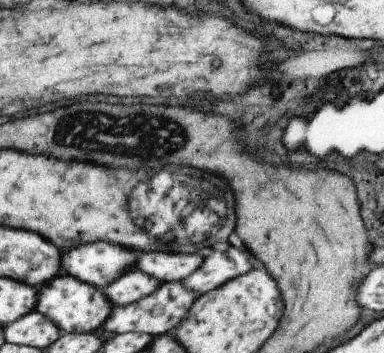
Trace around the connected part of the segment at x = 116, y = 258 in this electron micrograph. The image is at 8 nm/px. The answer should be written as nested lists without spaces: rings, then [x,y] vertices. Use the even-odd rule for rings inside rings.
[[[108,242],[78,246],[60,258],[61,272],[76,280],[102,289],[135,268],[137,252]]]

